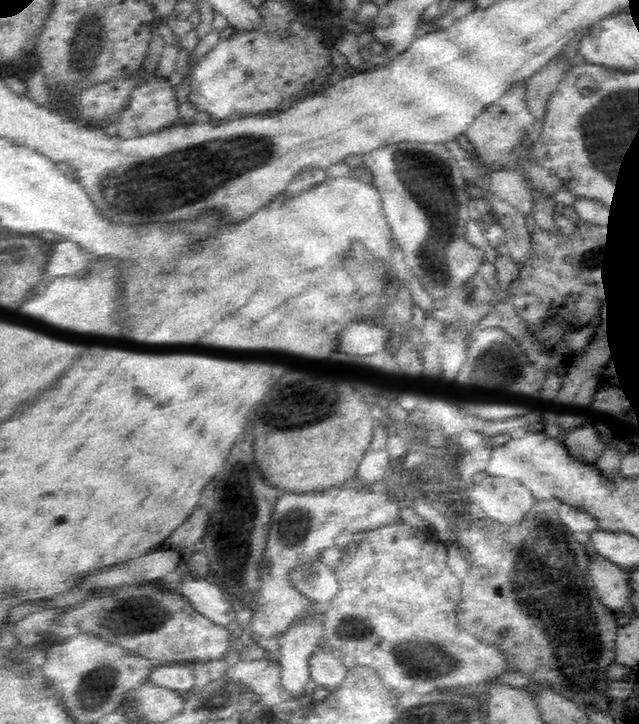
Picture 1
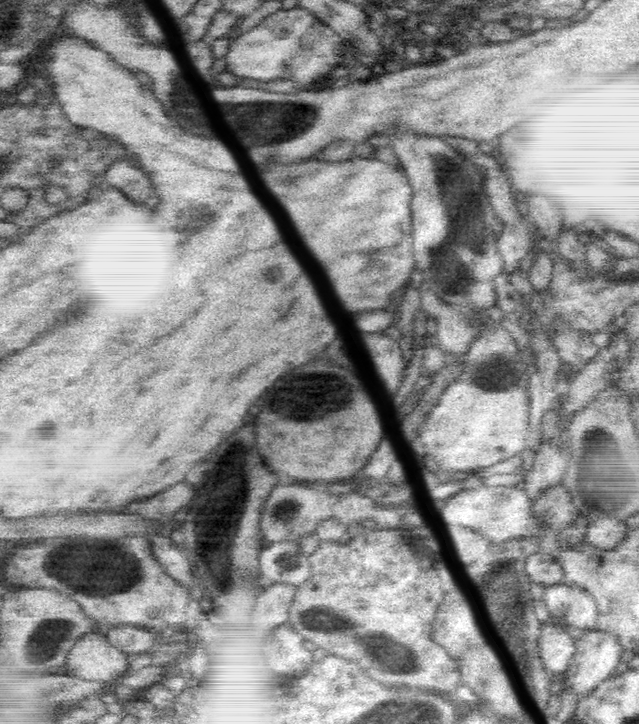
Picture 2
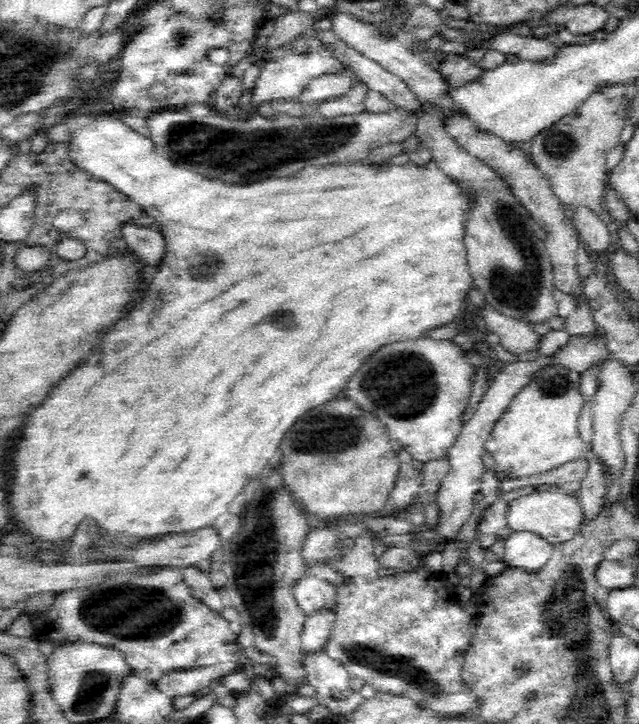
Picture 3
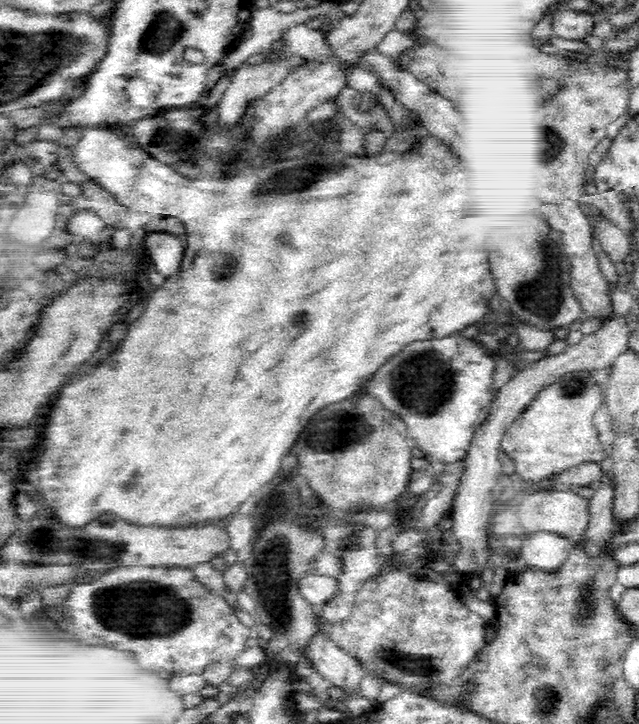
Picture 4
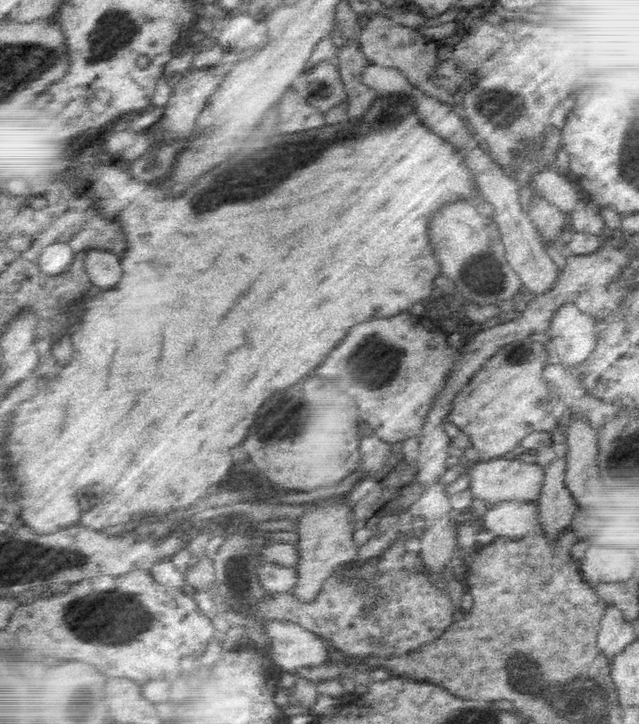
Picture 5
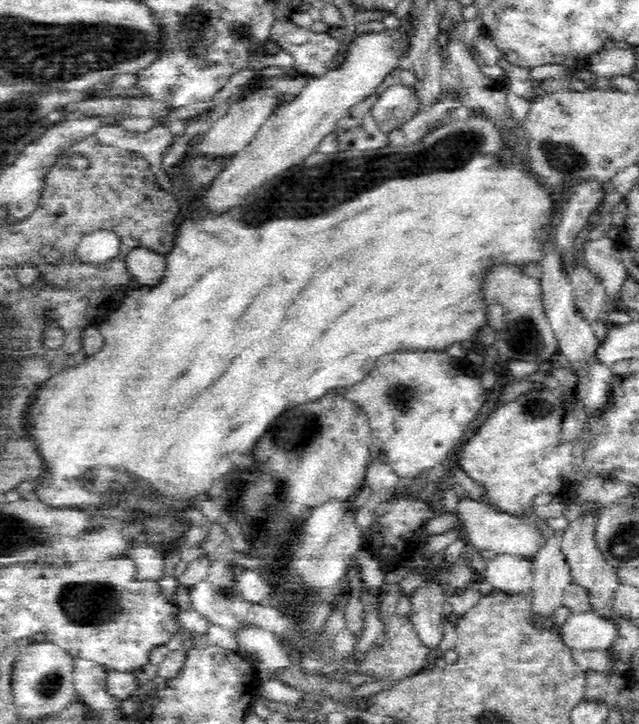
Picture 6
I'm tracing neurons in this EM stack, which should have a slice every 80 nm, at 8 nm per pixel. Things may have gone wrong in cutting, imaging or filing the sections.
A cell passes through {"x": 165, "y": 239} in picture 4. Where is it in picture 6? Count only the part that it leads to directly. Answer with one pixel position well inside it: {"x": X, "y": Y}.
{"x": 148, "y": 268}

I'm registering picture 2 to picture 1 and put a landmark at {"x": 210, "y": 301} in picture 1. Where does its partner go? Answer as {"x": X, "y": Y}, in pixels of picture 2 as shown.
{"x": 263, "y": 238}

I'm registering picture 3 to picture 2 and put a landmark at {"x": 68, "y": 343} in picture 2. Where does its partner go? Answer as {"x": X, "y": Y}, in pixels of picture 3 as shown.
{"x": 97, "y": 393}

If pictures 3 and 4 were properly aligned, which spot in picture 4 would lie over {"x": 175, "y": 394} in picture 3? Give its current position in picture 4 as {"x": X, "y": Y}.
{"x": 193, "y": 394}

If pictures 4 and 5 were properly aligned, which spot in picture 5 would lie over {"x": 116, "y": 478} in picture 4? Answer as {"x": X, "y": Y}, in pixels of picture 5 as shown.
{"x": 75, "y": 490}

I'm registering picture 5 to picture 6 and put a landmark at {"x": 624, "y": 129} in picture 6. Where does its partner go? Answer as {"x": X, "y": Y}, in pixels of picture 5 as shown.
{"x": 552, "y": 62}

